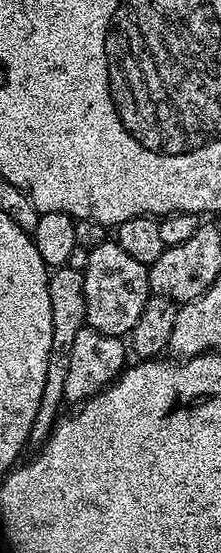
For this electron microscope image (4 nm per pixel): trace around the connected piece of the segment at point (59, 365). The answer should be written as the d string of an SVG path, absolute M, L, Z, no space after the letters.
M63 265L50 271L47 283L49 284L49 304L53 304L53 344L51 355L47 361L45 372L45 392L37 412L37 420L31 429L30 441L42 444L47 441L47 436L55 427L60 417L59 405L64 405L65 399L65 372L69 368L69 356L73 348L73 340L79 330L84 329L87 320L85 308L85 284L83 283L82 270L74 270L72 266Z

